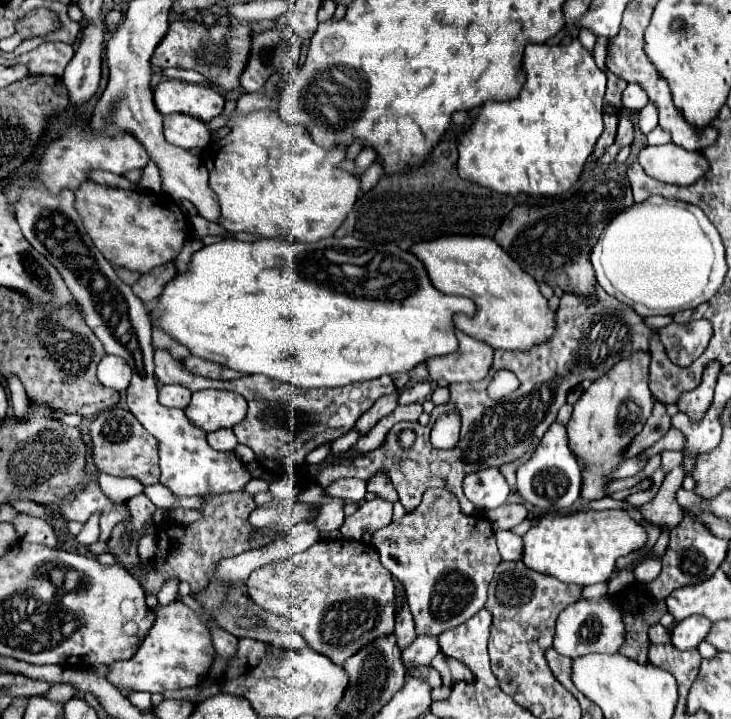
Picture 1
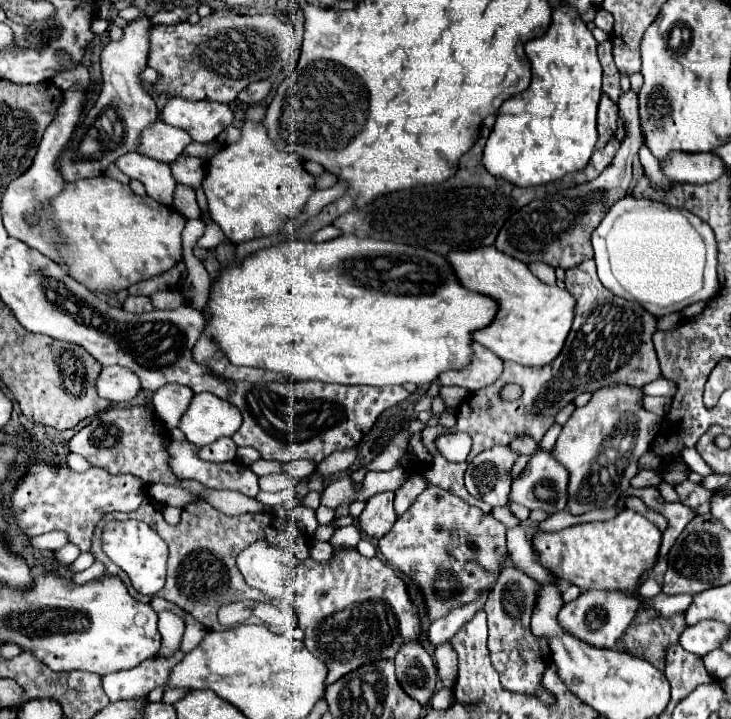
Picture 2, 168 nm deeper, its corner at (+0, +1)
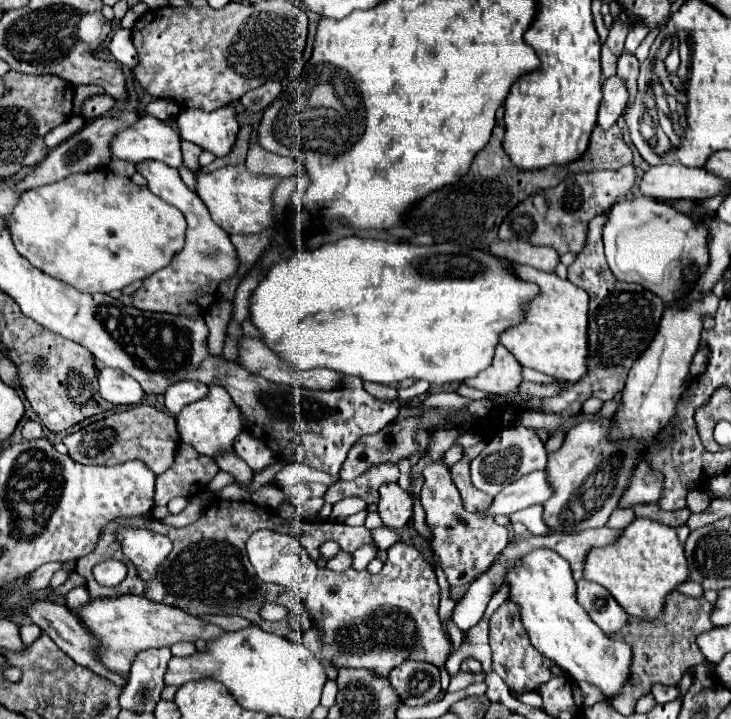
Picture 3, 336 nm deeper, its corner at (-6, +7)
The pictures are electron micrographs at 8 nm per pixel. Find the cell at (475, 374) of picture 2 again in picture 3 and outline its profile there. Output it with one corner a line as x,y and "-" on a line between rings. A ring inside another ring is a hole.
498,344
492,366
474,380
466,380
466,384
490,394
512,394
522,384
522,366
502,344

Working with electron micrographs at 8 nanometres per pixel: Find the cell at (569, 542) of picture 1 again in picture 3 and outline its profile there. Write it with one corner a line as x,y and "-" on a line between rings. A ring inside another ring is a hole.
636,518
620,540
604,548
592,548
586,558
584,578
602,584
628,616
656,620
666,606
666,596
690,578
684,544
678,542
676,530
648,518

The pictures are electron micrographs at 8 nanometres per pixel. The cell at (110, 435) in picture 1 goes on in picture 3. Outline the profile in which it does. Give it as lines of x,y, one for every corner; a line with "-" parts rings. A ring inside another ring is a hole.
138,404
128,410
106,416
104,420
92,422
90,426
74,434
68,434
62,442
68,448
68,456
78,464
116,466
116,464
138,458
138,460
144,460
154,474
158,474
170,468
174,462
178,432
176,432
176,420
170,414
160,412
150,404

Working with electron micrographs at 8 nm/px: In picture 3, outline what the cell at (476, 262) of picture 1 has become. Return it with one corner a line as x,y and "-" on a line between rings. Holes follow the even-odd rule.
512,264
514,272
522,278
522,280
530,280
534,284
540,286
540,294
538,298
534,298
530,302
530,306
526,308
526,320
520,326
512,326
502,334
502,346
506,350
512,352
512,356
526,368
538,370
546,376
552,376
556,380
562,382
580,382
586,374
588,374
588,292
574,286
568,280
558,278
554,272
542,272
538,268
532,266
524,266
524,264

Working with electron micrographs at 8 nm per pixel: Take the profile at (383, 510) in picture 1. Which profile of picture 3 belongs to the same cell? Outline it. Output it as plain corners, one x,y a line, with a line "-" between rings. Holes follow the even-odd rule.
386,482
380,488
380,502
378,502
378,514
388,528
402,528
412,518
412,498
406,490
402,490
396,482

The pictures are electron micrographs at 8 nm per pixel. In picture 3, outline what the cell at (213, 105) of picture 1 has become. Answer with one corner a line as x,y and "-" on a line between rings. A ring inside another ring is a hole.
230,106
222,110
202,112
202,110
182,110
176,118
180,136
206,152
212,152
216,158
222,158
232,152
240,126
236,122
236,112

